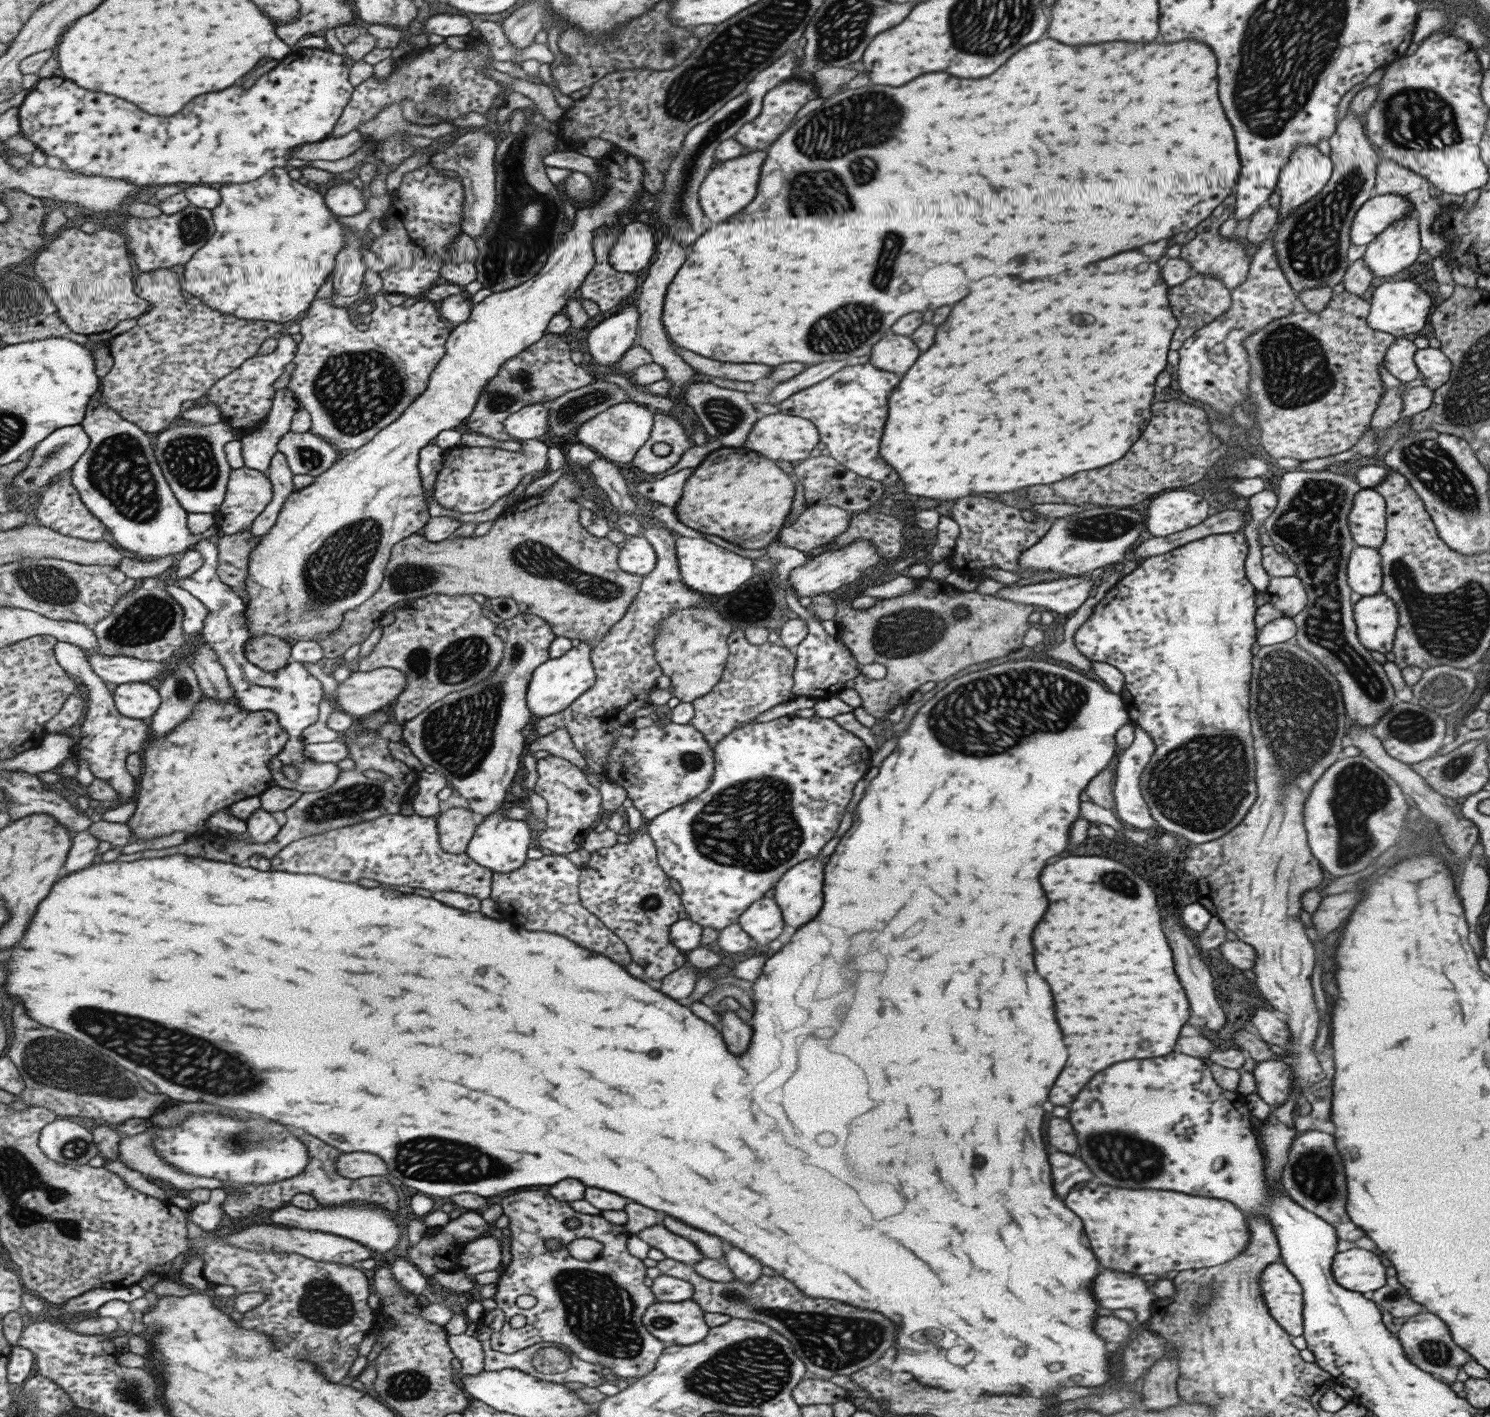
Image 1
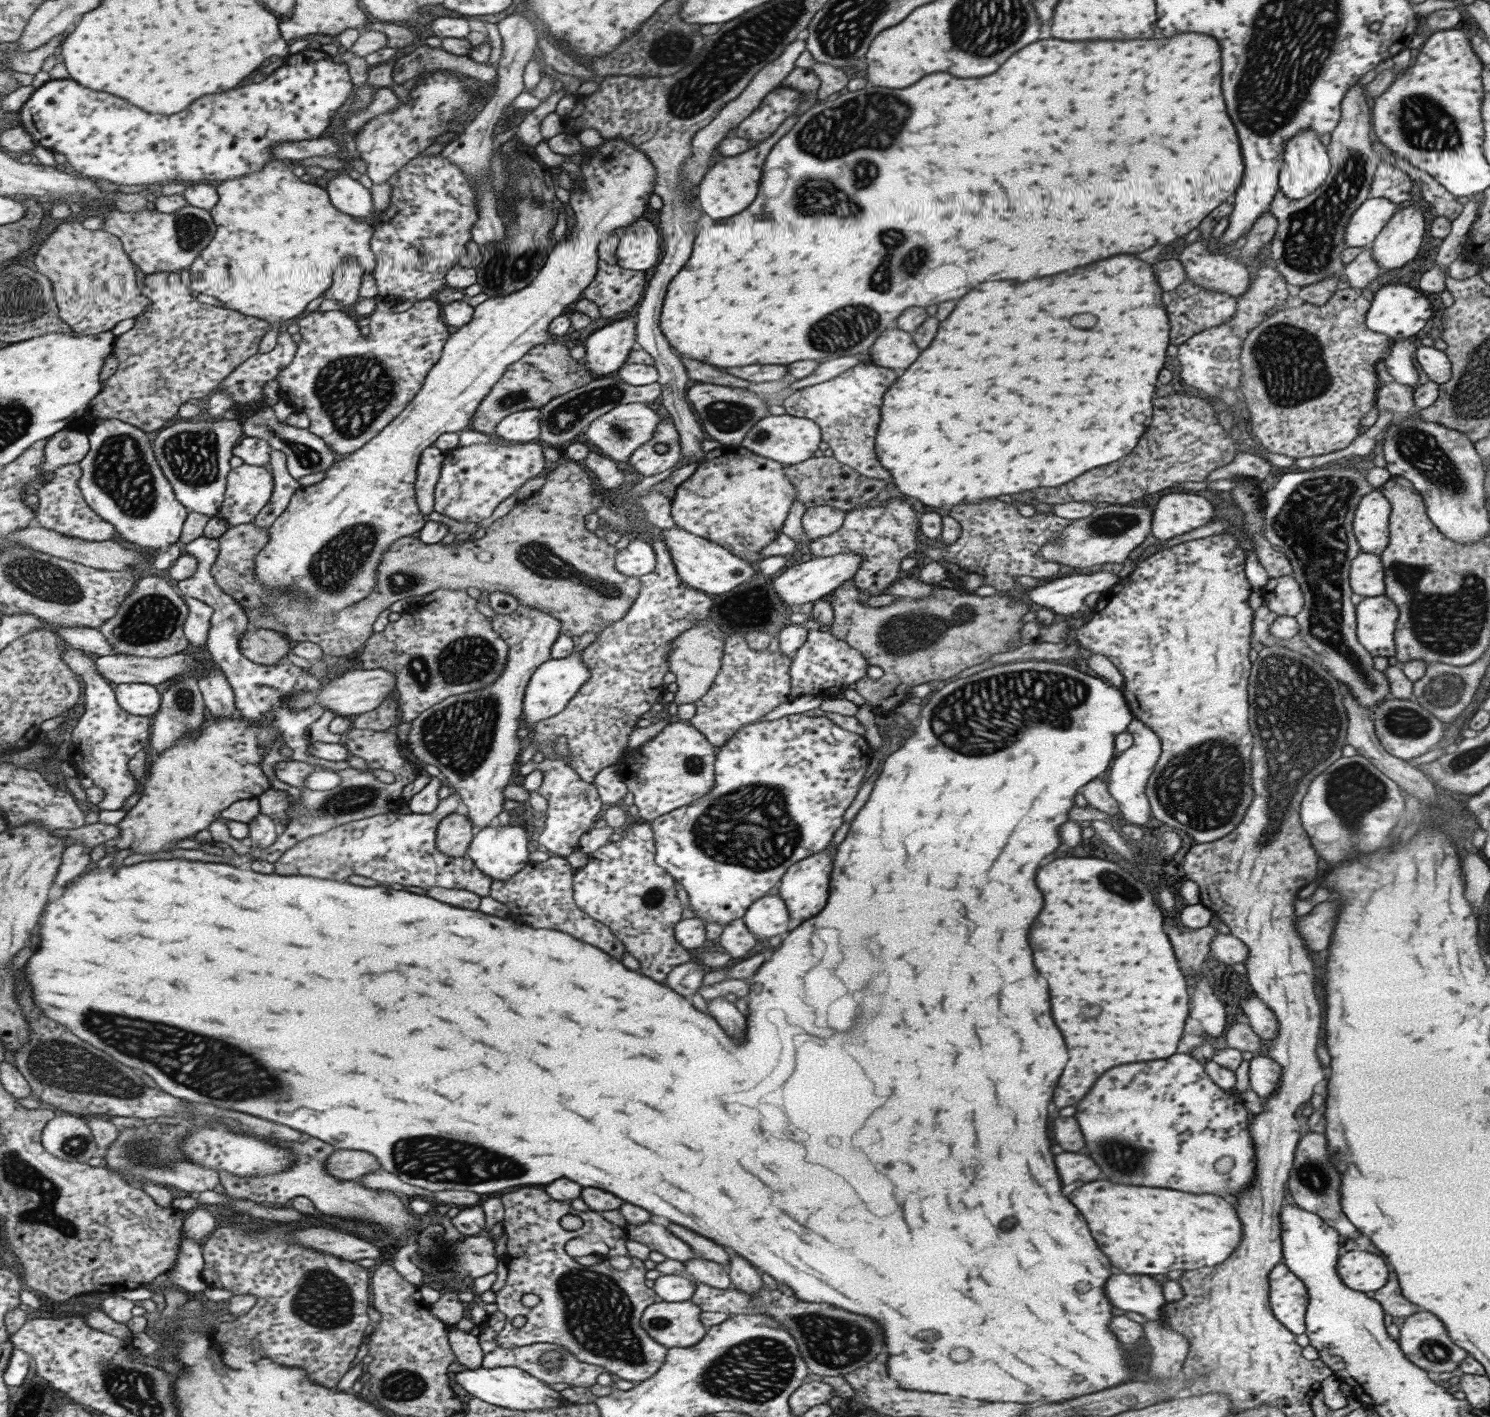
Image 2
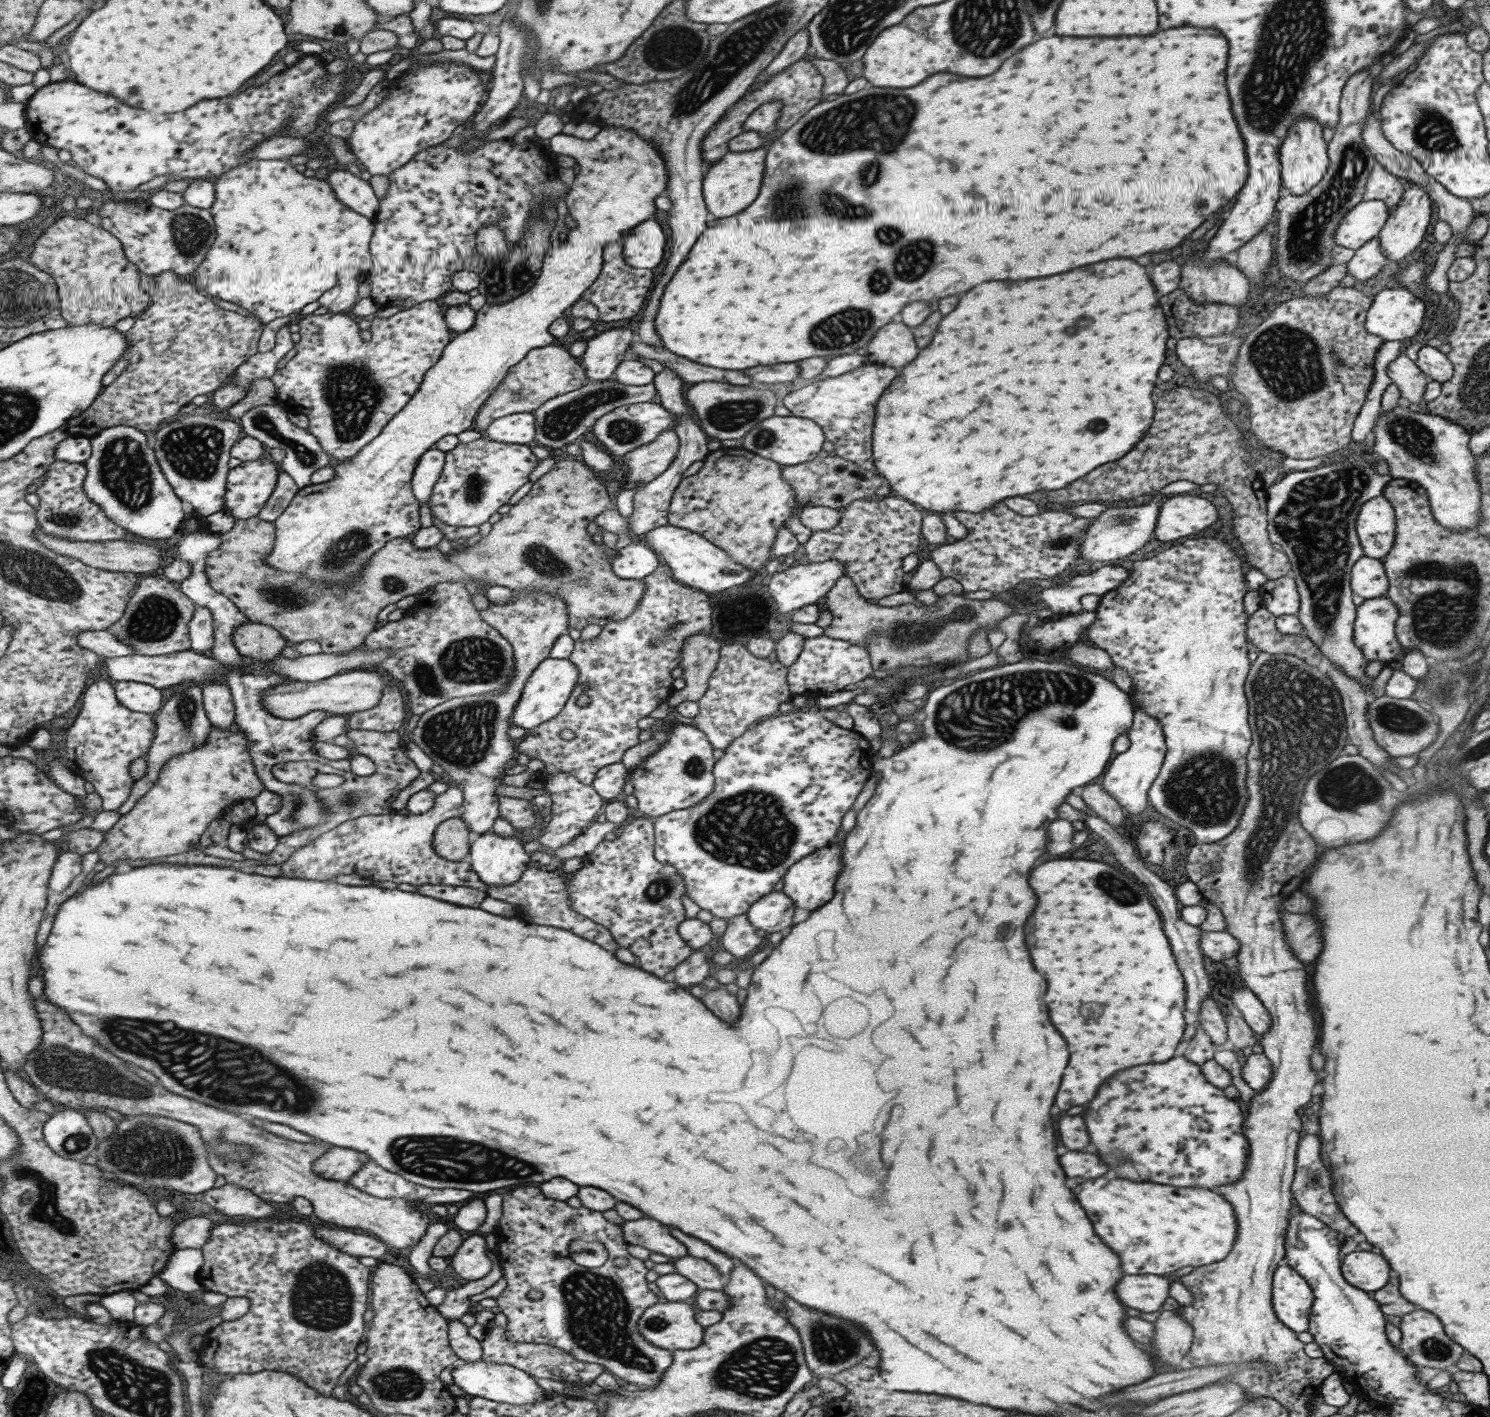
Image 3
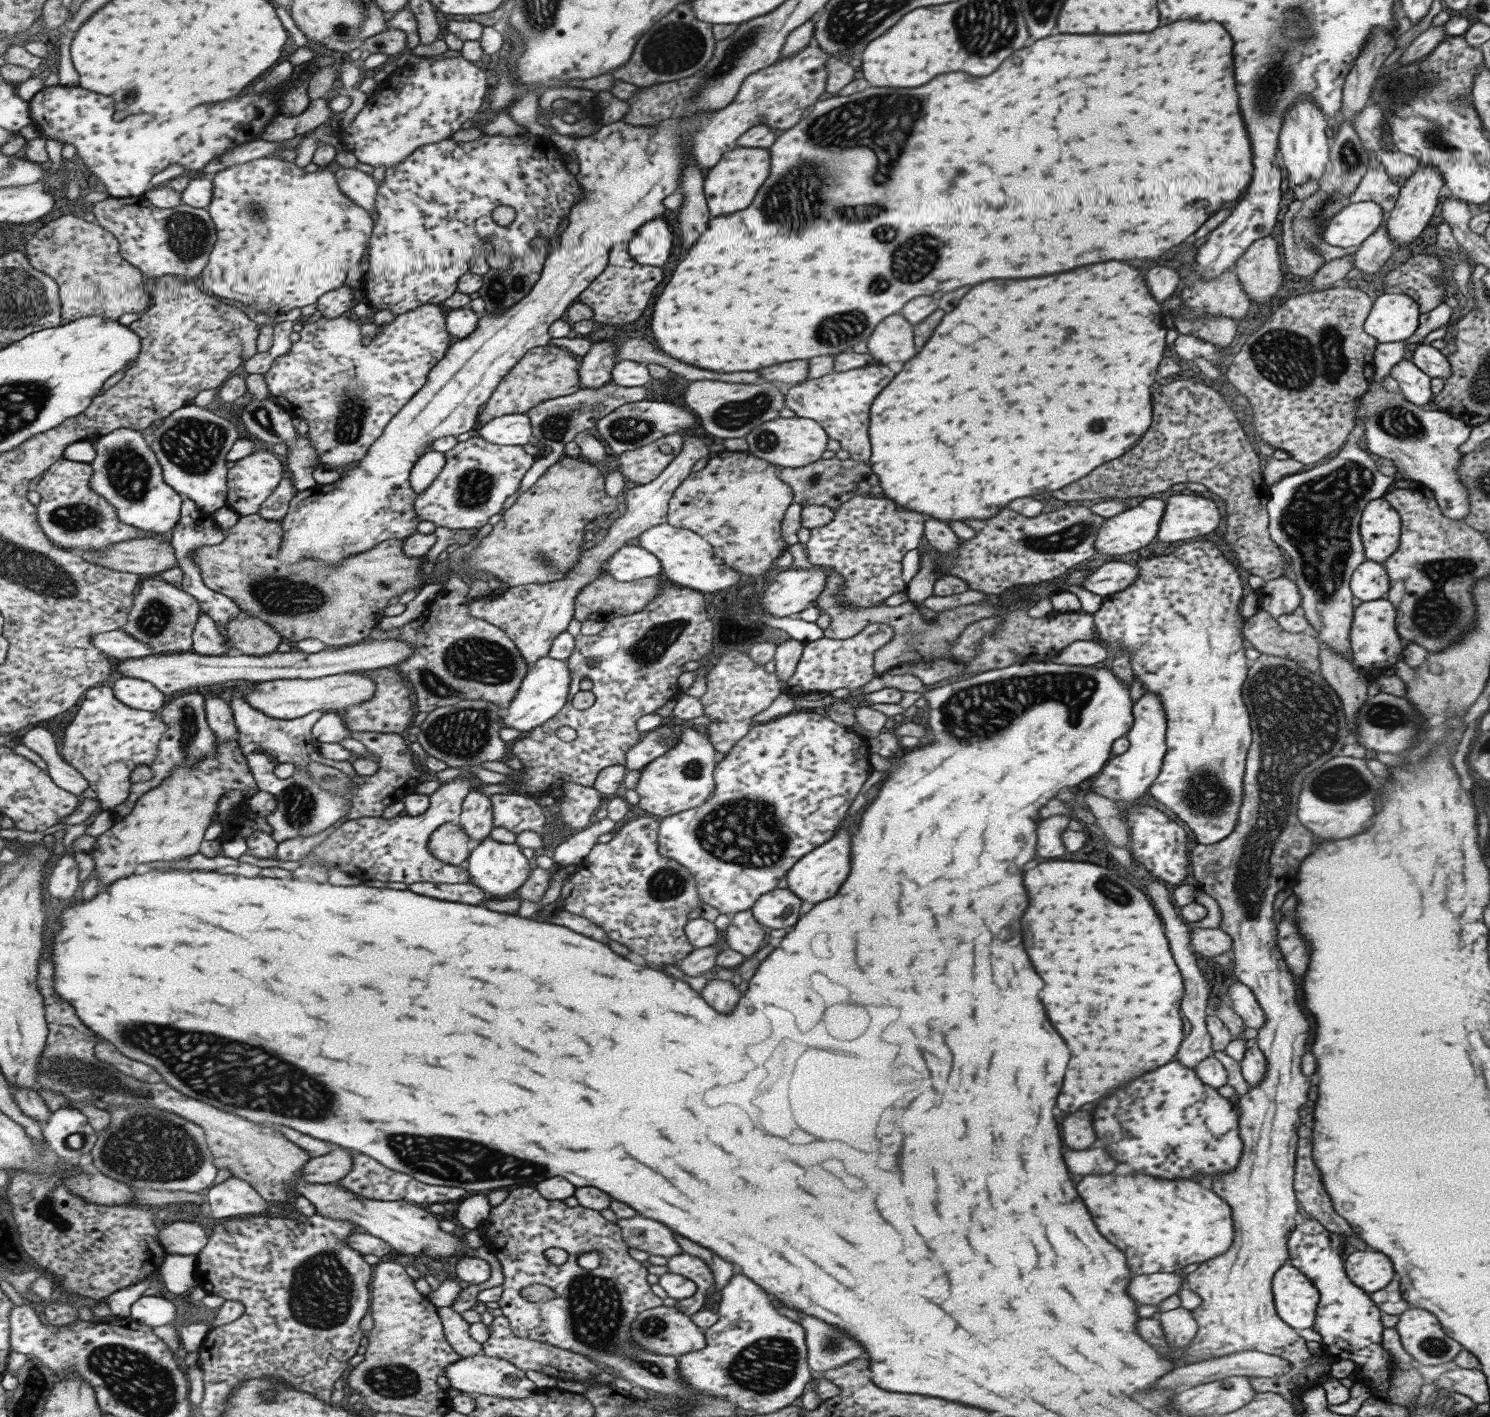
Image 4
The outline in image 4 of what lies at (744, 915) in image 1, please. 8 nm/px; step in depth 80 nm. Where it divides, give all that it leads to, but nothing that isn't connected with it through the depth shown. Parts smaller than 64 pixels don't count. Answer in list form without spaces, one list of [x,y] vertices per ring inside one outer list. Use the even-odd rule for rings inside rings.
[[[787,887],[762,894],[750,908],[751,914],[761,926],[773,930],[790,929],[799,916],[802,900],[797,898]]]

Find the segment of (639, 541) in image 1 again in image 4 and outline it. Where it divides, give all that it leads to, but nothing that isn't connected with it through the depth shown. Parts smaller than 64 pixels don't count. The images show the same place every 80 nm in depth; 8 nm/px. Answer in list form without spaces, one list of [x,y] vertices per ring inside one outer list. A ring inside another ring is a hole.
[[[621,546],[606,560],[605,570],[615,582],[633,582],[661,574],[660,562],[641,546]]]

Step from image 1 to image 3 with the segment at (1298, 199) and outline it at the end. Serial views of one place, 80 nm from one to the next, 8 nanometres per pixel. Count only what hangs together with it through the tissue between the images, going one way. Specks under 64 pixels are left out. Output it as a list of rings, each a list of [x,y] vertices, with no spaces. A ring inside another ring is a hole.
[[[1302,116],[1286,132],[1285,138],[1279,147],[1278,159],[1280,163],[1280,178],[1283,188],[1287,188],[1293,196],[1305,194],[1313,188],[1320,178],[1327,172],[1328,156],[1326,143],[1321,137],[1322,126],[1312,118]]]

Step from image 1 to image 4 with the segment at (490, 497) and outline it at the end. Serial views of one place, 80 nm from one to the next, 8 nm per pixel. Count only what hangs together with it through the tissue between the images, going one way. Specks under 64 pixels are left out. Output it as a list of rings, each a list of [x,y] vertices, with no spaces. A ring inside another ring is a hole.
[[[480,436],[470,437],[446,452],[446,465],[442,473],[423,494],[418,495],[414,509],[417,511],[420,522],[429,520],[437,527],[479,530],[483,526],[488,526],[491,516],[501,514],[501,510],[505,508],[507,498],[515,494],[525,470],[531,464],[533,464],[533,456],[525,454],[525,450],[521,446],[503,446],[486,441]]]

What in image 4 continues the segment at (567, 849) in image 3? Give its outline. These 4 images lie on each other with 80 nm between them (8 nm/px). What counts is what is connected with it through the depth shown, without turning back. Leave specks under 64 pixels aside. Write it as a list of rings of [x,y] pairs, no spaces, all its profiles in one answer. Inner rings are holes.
[[[604,817],[559,843],[553,848],[553,854],[551,854],[551,860],[553,860],[555,867],[561,865],[564,867],[568,864],[577,866],[593,848],[597,837],[611,832],[613,826],[615,823]]]

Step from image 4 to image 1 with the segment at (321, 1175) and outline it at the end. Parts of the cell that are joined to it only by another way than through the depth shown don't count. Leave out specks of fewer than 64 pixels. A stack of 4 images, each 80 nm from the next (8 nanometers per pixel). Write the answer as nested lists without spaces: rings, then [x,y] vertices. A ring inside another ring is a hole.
[[[343,1154],[337,1161],[337,1168],[341,1176],[360,1179],[366,1176],[385,1176],[390,1174],[383,1158],[375,1154]]]

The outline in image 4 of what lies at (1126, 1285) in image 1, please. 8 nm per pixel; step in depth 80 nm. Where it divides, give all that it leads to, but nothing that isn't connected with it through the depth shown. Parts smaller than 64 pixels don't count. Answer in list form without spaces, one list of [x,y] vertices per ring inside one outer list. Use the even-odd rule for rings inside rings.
[[[1173,1272],[1133,1274],[1131,1284],[1127,1284],[1127,1294],[1131,1294],[1137,1305],[1155,1306],[1171,1294],[1177,1294],[1183,1284],[1183,1276],[1175,1275]]]

